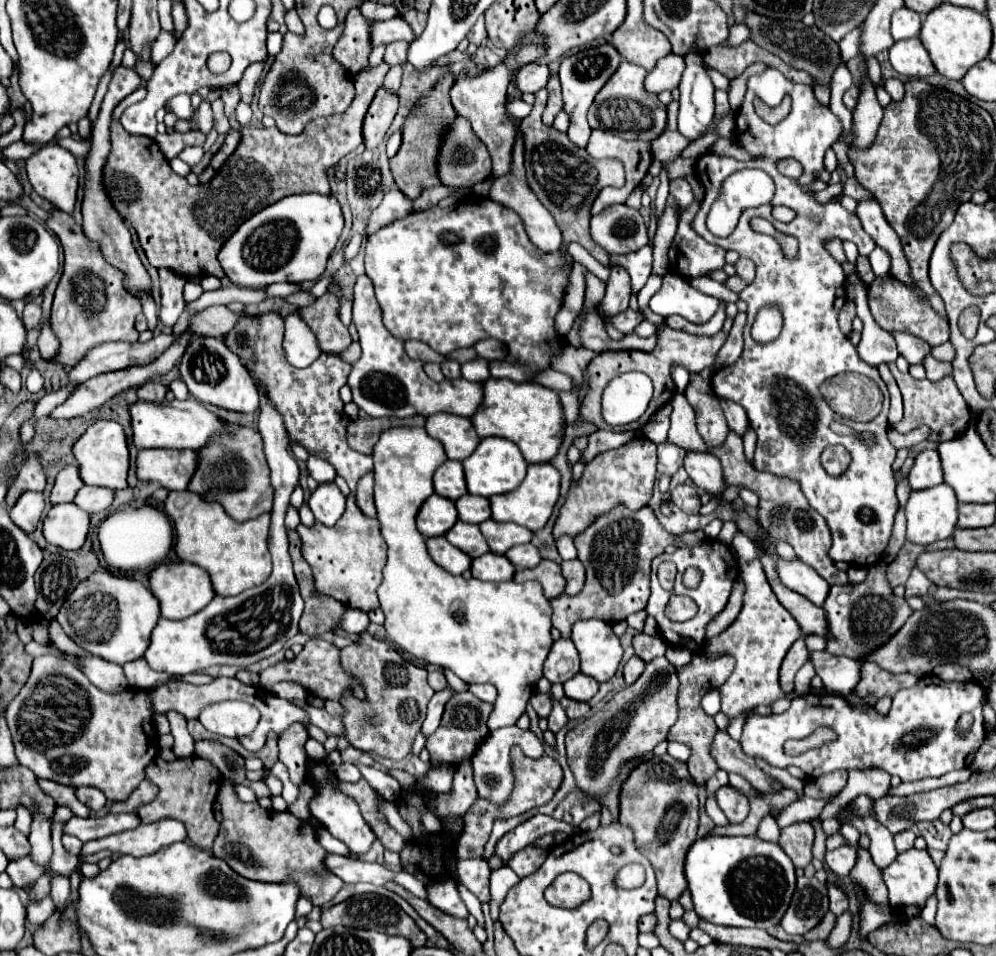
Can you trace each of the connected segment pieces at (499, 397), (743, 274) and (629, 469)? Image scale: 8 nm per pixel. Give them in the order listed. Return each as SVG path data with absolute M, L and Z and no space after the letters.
M511 379L483 381L481 407L469 417L479 437L505 437L513 441L527 463L547 463L559 449L561 425L565 421L559 393L537 383L515 383Z
M739 259L739 261L735 263L735 269L737 269L737 275L739 275L743 281L747 281L747 283L753 281L753 277L755 277L755 267L753 267L753 263L751 263L749 259Z
M633 439L619 449L605 451L603 459L591 461L591 475L583 475L579 481L571 481L567 499L559 509L559 517L553 527L553 539L563 535L575 537L587 529L599 515L611 511L617 505L629 509L641 509L649 503L655 485L655 465L657 465L657 445L649 439Z

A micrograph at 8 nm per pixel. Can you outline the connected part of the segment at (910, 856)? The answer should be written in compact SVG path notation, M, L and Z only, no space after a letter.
M909 849L883 869L883 881L889 889L889 905L901 909L915 905L925 907L927 899L935 895L937 867L927 851Z

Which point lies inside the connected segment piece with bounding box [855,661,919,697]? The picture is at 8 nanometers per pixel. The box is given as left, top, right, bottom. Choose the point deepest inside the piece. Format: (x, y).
(874, 679)

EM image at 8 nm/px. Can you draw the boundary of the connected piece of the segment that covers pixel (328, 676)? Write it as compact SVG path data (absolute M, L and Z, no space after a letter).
M321 637L309 639L309 641L305 643L303 651L301 651L299 655L295 655L293 661L281 661L281 663L277 663L275 667L269 667L269 669L261 671L259 687L264 691L270 692L276 683L282 681L297 681L297 683L301 683L309 693L315 691L319 697L323 697L323 699L335 699L335 701L339 701L341 691L351 683L355 697L357 697L357 699L363 699L363 697L365 697L363 689L341 669L341 665L339 665L339 649L337 649L333 643L327 643L327 641L321 639Z

